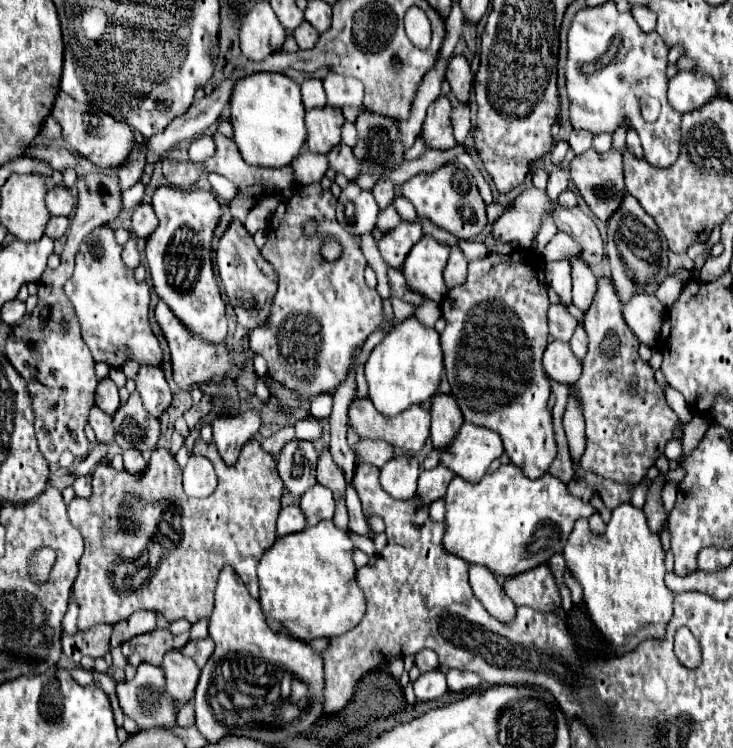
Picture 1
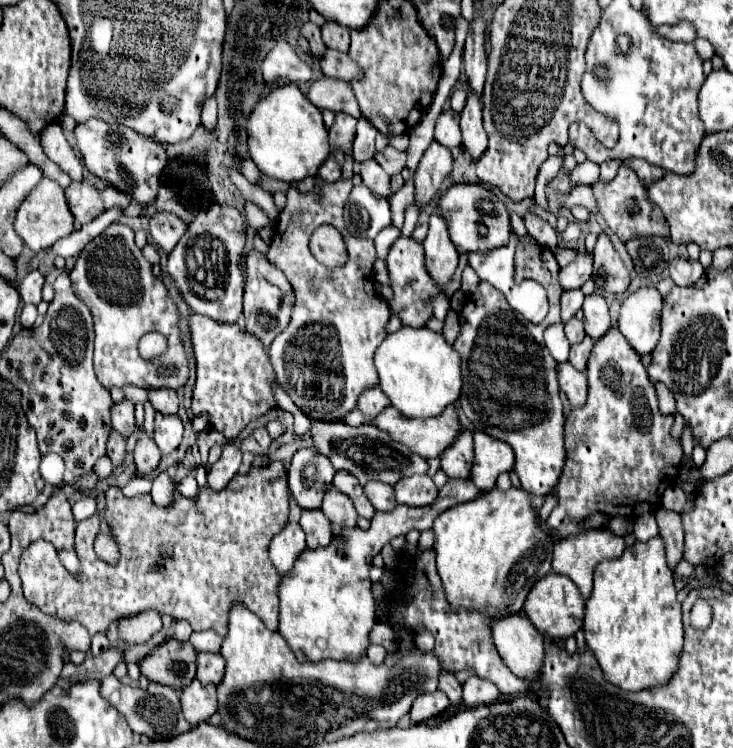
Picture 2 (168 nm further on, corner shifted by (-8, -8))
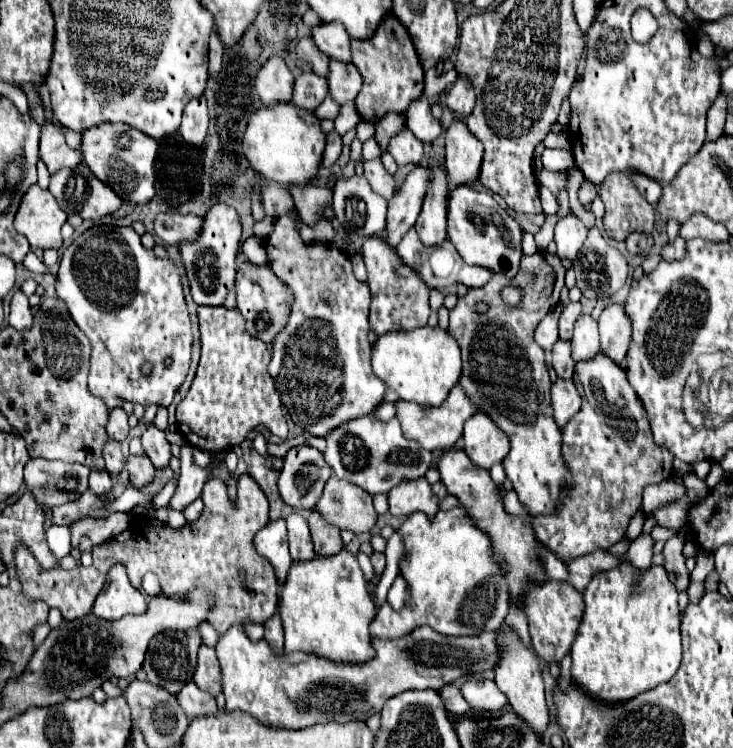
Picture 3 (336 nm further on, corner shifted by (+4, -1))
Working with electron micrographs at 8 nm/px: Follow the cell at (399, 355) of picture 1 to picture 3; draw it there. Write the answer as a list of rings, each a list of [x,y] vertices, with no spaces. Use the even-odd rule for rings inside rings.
[[[426,325],[410,331],[390,331],[380,335],[372,345],[372,369],[400,399],[424,407],[436,407],[458,383],[462,369],[460,347],[456,339],[440,327]]]

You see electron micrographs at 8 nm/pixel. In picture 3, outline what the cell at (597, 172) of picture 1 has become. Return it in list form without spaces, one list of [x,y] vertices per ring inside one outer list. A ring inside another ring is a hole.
[[[614,171],[600,185],[600,199],[606,205],[604,229],[616,241],[624,241],[630,231],[654,233],[654,207],[638,193],[626,171]]]

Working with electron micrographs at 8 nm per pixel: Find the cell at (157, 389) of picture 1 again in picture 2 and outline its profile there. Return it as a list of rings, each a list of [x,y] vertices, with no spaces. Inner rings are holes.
[[[156,414],[156,424],[154,424],[154,442],[160,448],[162,454],[170,454],[176,450],[182,442],[182,420],[178,416],[166,416],[166,414]]]

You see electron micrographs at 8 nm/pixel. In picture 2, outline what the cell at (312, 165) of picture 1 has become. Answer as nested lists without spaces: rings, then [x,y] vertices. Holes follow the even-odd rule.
[[[330,156],[330,158],[320,166],[318,176],[320,176],[324,182],[336,182],[336,180],[340,180],[340,176],[342,176],[342,166]]]

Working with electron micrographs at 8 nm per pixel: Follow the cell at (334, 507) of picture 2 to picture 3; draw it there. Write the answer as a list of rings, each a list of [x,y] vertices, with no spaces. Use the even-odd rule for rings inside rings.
[[[310,509],[308,525],[312,529],[312,539],[314,539],[316,555],[332,555],[332,553],[338,553],[344,547],[342,537],[340,537],[340,529],[330,525],[320,515],[318,509]]]

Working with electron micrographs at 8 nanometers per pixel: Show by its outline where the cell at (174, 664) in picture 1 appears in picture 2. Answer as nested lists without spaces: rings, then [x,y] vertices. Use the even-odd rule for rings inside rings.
[[[192,680],[192,684],[182,690],[180,702],[186,720],[196,726],[200,720],[208,720],[218,710],[216,686],[204,686],[198,680]]]

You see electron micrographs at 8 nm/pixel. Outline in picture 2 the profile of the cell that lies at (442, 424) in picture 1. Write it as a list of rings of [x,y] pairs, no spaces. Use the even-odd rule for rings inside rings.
[[[462,430],[456,442],[450,448],[446,448],[446,452],[440,456],[444,474],[448,478],[460,478],[460,480],[470,478],[472,456],[474,456],[472,434],[468,430]]]

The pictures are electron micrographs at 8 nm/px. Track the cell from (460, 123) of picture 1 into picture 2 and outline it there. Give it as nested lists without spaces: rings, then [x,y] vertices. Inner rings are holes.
[[[444,110],[438,120],[436,120],[436,128],[434,128],[434,140],[446,148],[458,148],[462,144],[462,132],[460,132],[460,124],[458,118],[452,110]]]

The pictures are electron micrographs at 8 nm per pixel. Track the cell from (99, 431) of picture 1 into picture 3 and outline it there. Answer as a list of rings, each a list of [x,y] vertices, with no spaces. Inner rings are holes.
[[[108,439],[106,445],[104,445],[104,449],[102,449],[102,453],[104,453],[106,469],[110,473],[120,473],[122,467],[124,467],[124,457],[122,457],[122,451],[120,451],[120,443]]]

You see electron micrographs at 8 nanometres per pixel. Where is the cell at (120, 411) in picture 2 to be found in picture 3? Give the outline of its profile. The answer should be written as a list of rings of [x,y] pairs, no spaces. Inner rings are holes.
[[[114,407],[110,411],[110,417],[108,417],[108,425],[106,425],[106,431],[108,431],[108,437],[116,439],[116,441],[124,441],[128,437],[128,415],[122,407]]]

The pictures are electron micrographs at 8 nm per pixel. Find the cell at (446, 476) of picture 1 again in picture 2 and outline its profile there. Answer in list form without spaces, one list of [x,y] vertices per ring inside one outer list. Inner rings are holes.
[[[448,480],[434,504],[426,508],[406,508],[396,506],[392,512],[376,512],[372,518],[370,530],[348,528],[342,538],[334,538],[328,548],[306,550],[296,560],[294,568],[284,574],[280,582],[280,628],[278,632],[284,636],[292,652],[298,660],[358,660],[366,656],[368,636],[372,632],[376,620],[374,596],[372,596],[372,580],[370,566],[372,558],[380,554],[382,546],[400,534],[408,534],[410,530],[428,530],[432,528],[434,518],[456,506],[464,500],[476,500],[482,490],[472,484],[472,480]]]

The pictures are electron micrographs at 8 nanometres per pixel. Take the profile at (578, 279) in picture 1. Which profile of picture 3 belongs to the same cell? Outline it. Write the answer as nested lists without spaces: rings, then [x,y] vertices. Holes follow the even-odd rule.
[[[580,315],[572,337],[572,357],[588,359],[588,357],[594,357],[596,351],[600,351],[598,321],[592,319],[592,315]]]

